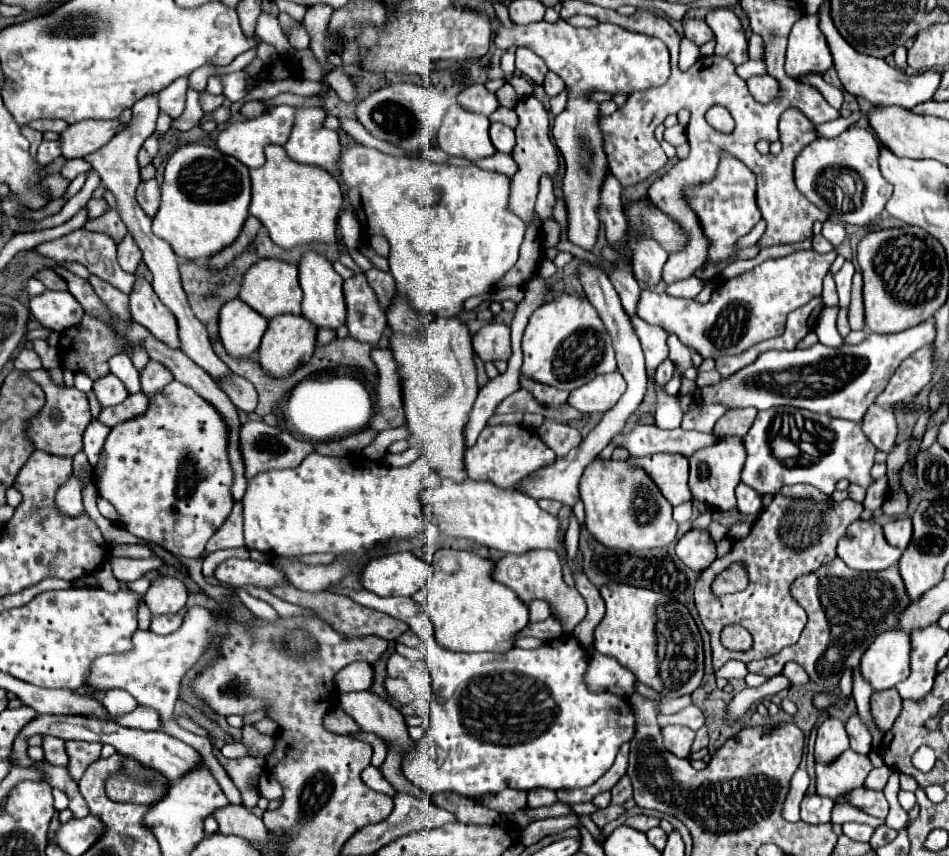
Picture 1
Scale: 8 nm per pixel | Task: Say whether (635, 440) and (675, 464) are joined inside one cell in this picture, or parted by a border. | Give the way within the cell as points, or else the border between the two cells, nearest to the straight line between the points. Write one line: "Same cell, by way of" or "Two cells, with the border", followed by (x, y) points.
Two cells, with the border (630, 458), (647, 457), (648, 455), (658, 453), (680, 454), (685, 455), (687, 458), (689, 458)

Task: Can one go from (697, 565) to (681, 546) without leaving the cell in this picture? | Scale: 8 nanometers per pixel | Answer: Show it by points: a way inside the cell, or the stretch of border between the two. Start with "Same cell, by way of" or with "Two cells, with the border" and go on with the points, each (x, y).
Same cell, by way of (694, 551)

